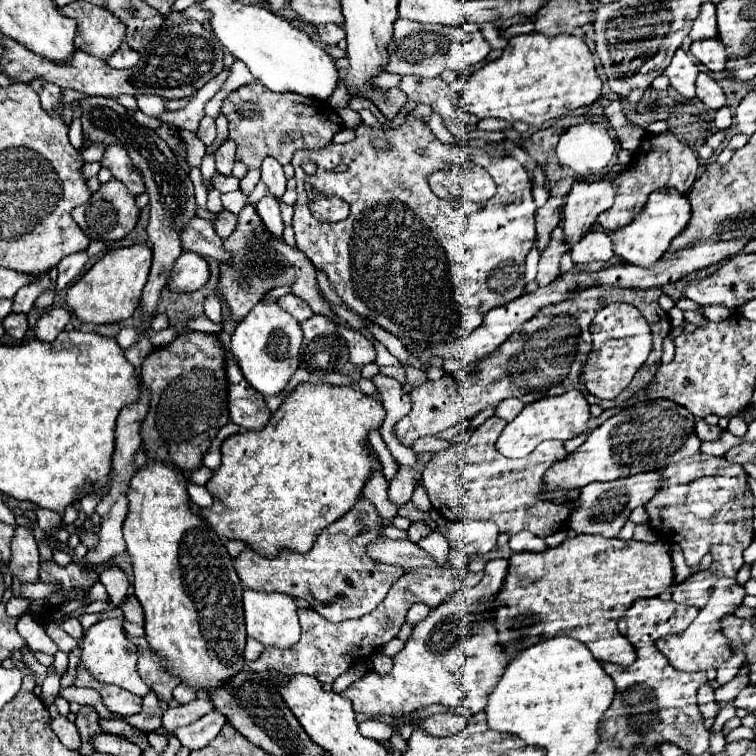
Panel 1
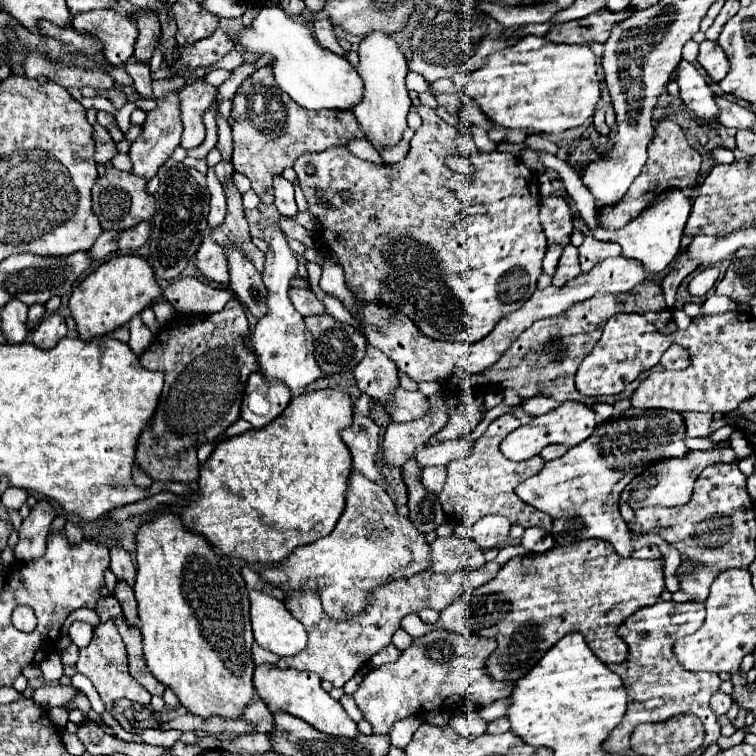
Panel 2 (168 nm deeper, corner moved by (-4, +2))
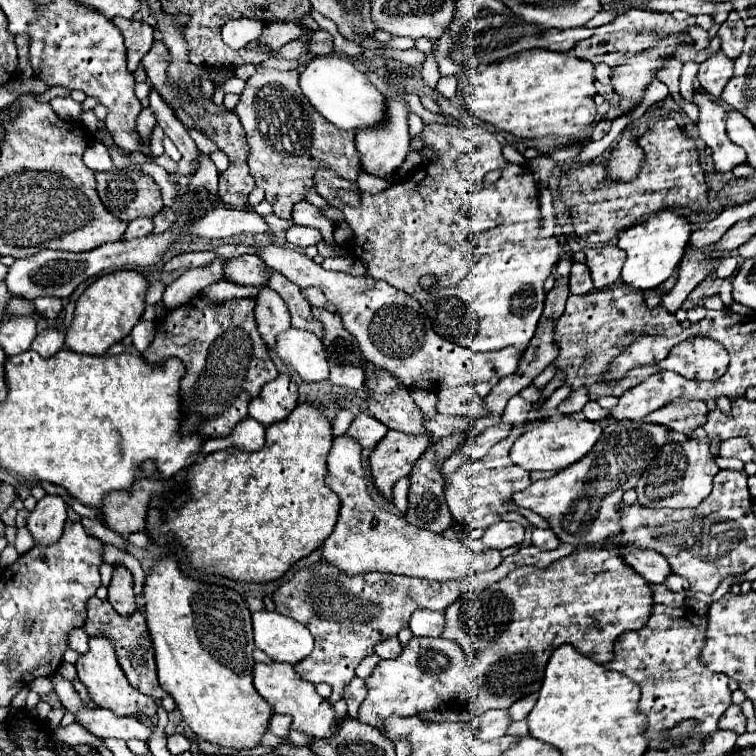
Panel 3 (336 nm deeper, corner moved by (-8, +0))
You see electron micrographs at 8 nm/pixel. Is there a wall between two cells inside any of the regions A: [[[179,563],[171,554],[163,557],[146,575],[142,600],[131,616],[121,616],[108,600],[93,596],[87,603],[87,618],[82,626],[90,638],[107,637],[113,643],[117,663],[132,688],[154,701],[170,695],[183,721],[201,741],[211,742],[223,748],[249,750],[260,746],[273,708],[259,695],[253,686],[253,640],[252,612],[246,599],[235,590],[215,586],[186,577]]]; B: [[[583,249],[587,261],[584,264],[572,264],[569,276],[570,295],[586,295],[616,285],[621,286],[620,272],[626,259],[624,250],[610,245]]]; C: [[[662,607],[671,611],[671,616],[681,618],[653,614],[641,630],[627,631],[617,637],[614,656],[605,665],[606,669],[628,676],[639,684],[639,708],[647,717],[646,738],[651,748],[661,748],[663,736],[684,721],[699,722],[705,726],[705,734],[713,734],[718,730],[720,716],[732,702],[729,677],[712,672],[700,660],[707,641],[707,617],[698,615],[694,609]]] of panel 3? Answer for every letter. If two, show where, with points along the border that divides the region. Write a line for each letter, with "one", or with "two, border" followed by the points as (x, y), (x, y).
A: two, border (139, 605), (145, 616), (151, 638), (158, 683), (168, 694)
B: two, border (586, 263), (585, 265), (591, 276), (594, 290)
C: one

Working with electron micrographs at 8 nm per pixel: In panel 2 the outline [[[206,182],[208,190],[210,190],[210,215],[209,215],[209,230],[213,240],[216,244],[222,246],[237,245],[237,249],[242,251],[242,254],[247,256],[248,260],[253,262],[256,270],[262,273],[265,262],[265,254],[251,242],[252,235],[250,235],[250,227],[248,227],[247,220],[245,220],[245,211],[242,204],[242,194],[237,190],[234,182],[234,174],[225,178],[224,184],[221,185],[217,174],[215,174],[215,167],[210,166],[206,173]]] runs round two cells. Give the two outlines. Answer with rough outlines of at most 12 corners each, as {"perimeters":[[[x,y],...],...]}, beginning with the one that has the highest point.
{"perimeters":[[[215,167],[206,182],[210,190],[209,230],[225,219],[226,196]],[[234,174],[222,184],[226,214],[210,230],[216,244],[237,249],[262,273],[265,254],[251,242]]]}

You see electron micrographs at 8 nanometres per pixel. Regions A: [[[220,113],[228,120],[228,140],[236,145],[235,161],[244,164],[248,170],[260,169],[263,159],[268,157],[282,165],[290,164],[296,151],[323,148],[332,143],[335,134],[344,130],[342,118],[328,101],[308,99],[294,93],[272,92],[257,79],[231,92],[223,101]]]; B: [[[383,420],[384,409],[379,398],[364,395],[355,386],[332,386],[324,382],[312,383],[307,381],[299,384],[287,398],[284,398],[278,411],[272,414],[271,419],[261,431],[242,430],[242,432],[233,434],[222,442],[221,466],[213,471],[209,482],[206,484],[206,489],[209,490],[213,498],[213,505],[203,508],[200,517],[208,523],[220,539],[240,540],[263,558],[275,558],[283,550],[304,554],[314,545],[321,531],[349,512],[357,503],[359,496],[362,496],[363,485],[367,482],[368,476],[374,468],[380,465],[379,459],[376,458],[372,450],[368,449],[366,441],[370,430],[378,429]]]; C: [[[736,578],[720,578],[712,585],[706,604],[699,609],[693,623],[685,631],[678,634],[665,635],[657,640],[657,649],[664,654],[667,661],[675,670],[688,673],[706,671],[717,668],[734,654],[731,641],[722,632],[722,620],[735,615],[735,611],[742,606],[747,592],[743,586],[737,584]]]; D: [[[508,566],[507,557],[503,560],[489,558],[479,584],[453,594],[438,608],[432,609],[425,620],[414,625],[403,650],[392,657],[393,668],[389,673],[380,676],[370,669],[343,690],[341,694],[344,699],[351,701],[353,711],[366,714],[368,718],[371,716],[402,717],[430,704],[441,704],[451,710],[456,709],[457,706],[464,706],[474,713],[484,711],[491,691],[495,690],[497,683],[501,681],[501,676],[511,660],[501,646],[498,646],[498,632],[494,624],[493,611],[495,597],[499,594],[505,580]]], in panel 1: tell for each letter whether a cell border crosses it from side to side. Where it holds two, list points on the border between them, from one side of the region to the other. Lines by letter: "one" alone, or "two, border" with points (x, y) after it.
A: one
B: one
C: one
D: one

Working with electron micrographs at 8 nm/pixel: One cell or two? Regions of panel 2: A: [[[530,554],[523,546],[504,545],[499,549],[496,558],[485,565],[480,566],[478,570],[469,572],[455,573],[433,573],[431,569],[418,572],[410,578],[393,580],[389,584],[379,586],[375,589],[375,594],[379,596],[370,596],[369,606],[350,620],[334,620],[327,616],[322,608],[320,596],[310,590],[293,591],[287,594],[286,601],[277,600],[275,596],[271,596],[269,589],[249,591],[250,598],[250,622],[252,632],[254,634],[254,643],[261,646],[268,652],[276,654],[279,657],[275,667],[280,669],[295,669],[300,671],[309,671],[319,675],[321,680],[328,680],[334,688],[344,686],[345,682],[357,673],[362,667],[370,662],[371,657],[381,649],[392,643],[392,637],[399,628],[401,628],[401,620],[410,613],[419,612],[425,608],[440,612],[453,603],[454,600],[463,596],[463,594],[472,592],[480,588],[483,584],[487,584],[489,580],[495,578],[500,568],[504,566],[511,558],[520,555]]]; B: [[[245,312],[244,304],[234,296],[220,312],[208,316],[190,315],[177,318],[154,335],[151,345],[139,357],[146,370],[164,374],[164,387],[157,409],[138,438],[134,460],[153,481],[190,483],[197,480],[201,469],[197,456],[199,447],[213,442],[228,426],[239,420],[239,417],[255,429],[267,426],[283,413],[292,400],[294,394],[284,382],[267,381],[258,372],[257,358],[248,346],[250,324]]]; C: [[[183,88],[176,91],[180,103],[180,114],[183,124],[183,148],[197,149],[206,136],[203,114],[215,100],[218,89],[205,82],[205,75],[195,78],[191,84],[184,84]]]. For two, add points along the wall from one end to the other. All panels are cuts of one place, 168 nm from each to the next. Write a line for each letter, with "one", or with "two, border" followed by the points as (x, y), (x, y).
A: two, border (285, 601), (288, 610), (305, 629), (307, 641), (306, 646), (297, 653), (279, 657)
B: two, border (257, 371), (253, 371), (248, 376), (244, 385), (240, 403), (240, 416)
C: one

